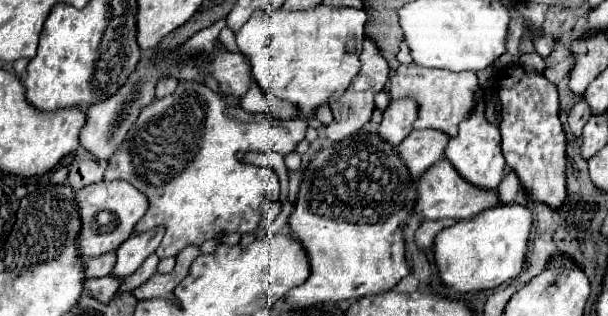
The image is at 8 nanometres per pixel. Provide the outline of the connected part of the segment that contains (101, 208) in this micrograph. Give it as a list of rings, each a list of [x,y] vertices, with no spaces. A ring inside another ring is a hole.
[[[101,181],[87,185],[85,189],[75,193],[77,197],[77,213],[81,217],[81,233],[77,235],[79,257],[99,257],[109,251],[115,251],[125,239],[131,237],[133,225],[145,215],[147,199],[141,191],[125,181]]]

